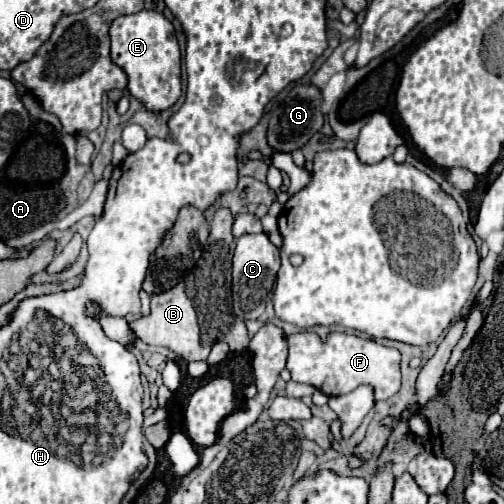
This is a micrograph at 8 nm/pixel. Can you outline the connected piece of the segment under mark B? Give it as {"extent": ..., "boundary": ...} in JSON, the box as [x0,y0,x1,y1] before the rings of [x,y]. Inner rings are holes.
{"extent":[130,281,200,361],"boundary":[[[180,281],[176,287],[170,291],[164,291],[160,295],[152,295],[152,313],[148,317],[138,317],[136,321],[130,323],[138,339],[142,339],[148,345],[156,347],[166,347],[174,351],[178,357],[184,361],[188,359],[188,345],[186,345],[186,335],[200,335],[200,323],[198,323],[198,313],[194,309],[194,303],[188,299],[184,283]]]}

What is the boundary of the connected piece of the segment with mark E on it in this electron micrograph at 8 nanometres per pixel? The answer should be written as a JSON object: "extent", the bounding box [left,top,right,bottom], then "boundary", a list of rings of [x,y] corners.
{"extent":[110,9,180,111],"boundary":[[[142,9],[118,17],[110,27],[112,61],[128,75],[128,91],[150,111],[162,111],[174,105],[180,89],[180,47],[172,23],[156,9]]]}

